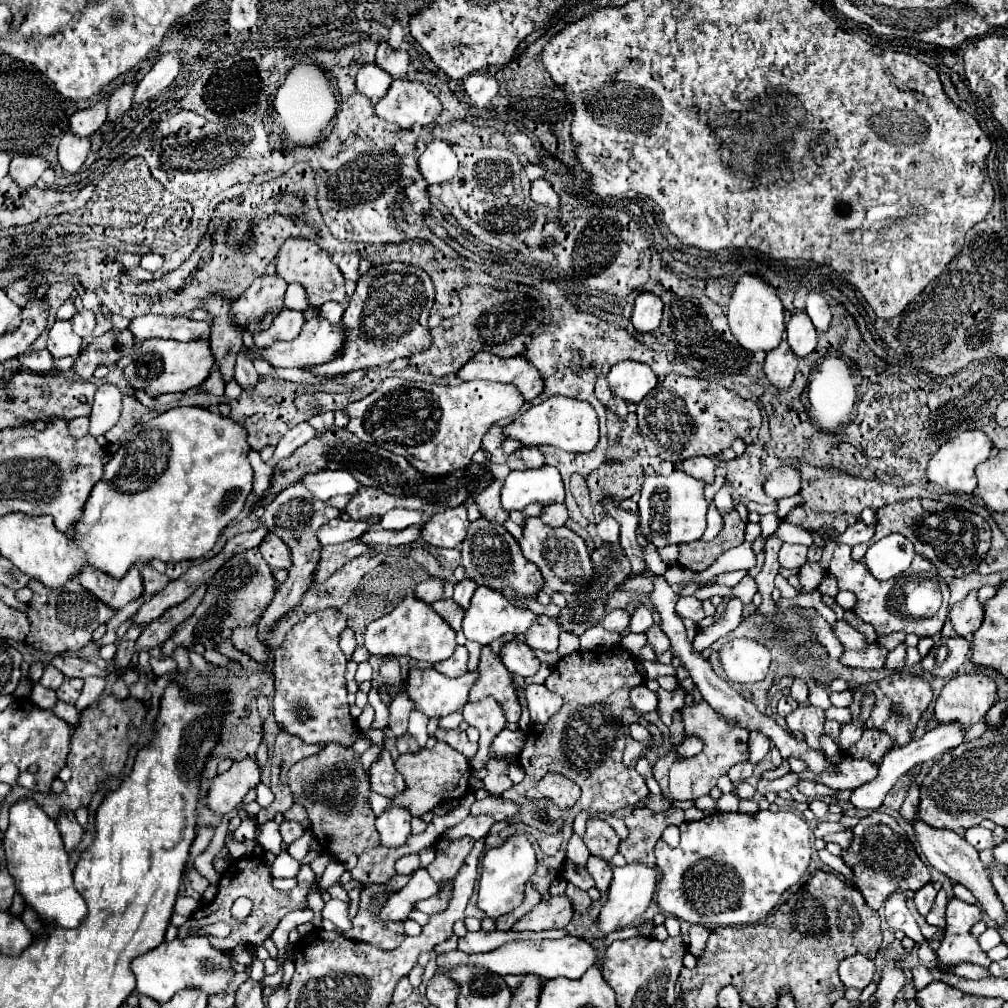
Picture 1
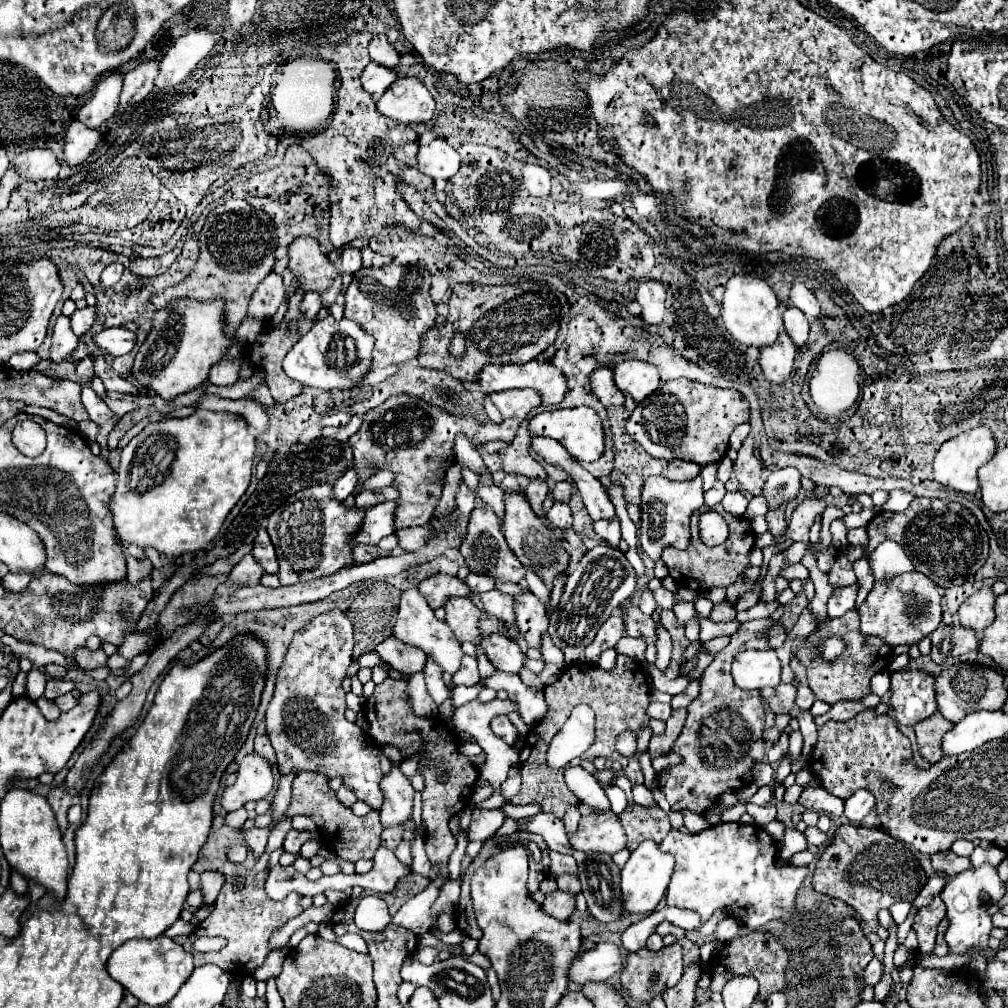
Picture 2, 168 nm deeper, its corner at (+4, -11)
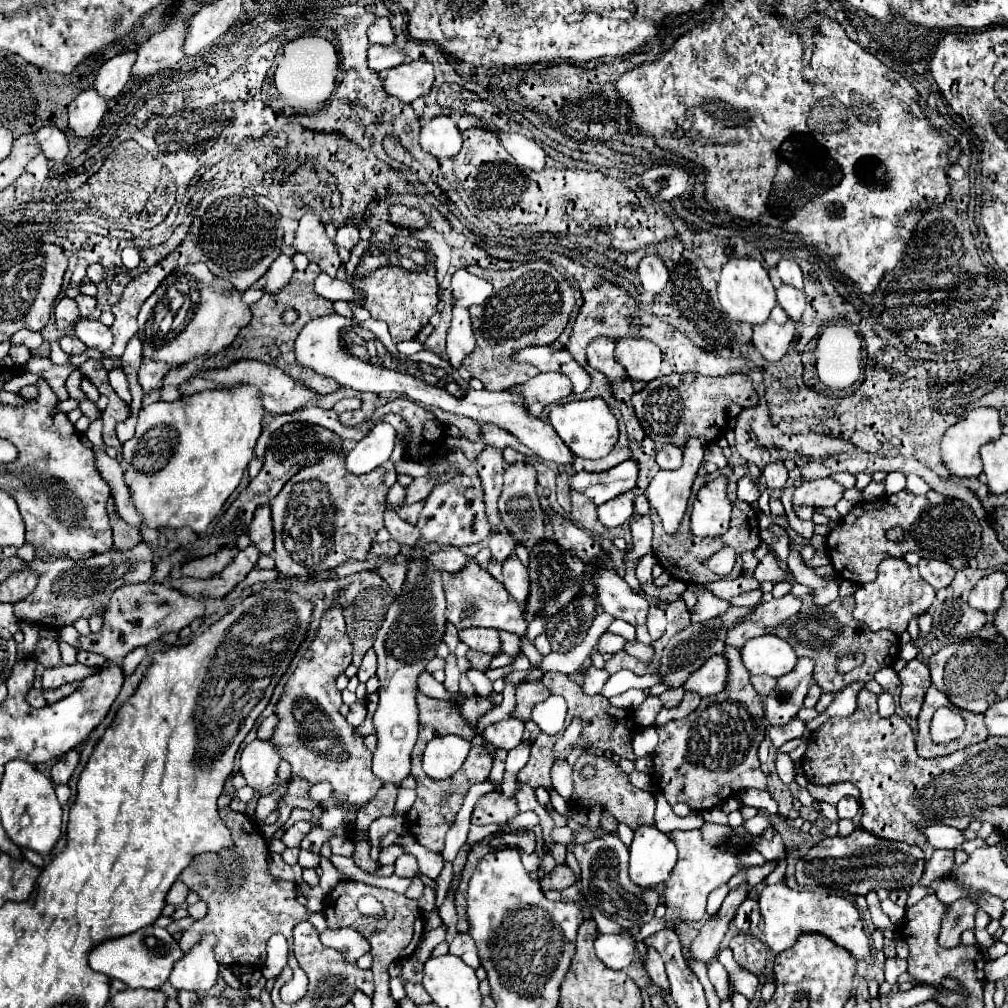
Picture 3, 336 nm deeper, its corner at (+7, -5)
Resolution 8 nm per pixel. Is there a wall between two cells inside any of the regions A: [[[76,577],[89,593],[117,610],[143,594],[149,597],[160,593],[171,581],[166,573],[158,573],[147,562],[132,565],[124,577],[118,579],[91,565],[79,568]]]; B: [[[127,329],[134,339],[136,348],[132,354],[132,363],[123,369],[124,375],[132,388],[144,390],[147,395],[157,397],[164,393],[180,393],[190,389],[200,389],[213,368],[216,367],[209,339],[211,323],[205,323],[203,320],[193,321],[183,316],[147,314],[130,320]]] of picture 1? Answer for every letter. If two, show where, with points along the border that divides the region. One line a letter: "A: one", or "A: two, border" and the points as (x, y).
A: two, border (140, 563), (141, 584), (144, 593)
B: two, border (208, 338), (194, 337), (182, 341), (153, 337), (136, 345)

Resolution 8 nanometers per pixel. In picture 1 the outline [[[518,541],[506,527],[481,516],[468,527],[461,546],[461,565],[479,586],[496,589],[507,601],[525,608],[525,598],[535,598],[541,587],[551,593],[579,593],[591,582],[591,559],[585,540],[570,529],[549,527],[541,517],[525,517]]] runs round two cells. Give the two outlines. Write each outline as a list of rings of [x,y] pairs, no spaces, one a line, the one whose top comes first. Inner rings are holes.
[[[486,516],[472,522],[462,541],[461,565],[468,578],[473,578],[477,585],[496,589],[513,605],[525,608],[522,601],[537,597],[544,582],[537,567],[523,556],[518,541],[506,530],[503,524],[490,521]]]
[[[525,517],[522,537],[518,539],[519,549],[526,559],[532,561],[542,575],[544,589],[548,594],[565,593],[567,595],[579,593],[591,582],[591,559],[585,540],[570,529],[563,527],[549,527],[541,517]]]

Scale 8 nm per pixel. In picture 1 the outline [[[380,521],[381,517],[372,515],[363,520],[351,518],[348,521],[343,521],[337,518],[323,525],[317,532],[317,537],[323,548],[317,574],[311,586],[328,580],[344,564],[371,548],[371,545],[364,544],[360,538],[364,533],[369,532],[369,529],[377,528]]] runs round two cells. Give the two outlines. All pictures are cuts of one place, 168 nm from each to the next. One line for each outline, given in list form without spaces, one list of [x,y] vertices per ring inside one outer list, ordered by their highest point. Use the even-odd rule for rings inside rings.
[[[372,515],[363,520],[348,519],[343,521],[340,518],[330,521],[323,525],[317,532],[317,537],[321,541],[322,546],[335,545],[352,540],[359,540],[369,529],[377,528],[381,521],[381,517]]]
[[[361,539],[323,546],[317,567],[317,574],[311,586],[328,580],[336,570],[341,569],[344,564],[353,560],[355,557],[362,555],[368,548],[371,548],[371,545],[364,544]]]

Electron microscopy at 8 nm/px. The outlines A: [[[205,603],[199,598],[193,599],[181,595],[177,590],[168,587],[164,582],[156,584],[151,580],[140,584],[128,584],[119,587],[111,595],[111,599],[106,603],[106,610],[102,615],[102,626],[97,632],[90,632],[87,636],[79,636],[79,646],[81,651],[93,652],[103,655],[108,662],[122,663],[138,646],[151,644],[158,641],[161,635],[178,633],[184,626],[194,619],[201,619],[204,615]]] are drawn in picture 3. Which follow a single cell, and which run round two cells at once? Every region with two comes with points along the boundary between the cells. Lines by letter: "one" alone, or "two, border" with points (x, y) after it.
A: one

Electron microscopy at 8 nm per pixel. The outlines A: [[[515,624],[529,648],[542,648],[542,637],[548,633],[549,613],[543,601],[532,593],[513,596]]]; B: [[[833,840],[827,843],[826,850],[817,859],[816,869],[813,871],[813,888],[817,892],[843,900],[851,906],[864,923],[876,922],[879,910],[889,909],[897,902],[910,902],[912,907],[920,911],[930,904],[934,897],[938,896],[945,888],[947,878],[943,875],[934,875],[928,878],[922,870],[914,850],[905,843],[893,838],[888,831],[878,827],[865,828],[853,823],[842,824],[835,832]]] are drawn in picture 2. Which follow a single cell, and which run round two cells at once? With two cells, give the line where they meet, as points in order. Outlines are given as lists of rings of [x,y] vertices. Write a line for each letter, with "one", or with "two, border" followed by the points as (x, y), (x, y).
A: one
B: two, border (929, 878), (920, 891), (910, 902)

